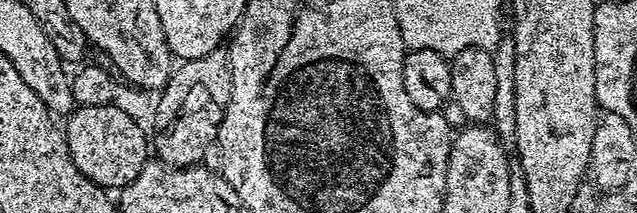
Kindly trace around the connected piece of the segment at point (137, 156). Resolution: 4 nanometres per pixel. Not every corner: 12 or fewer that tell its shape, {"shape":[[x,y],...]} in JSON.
{"shape":[[76,106],[63,127],[74,168],[119,191],[150,160],[120,107]]}

